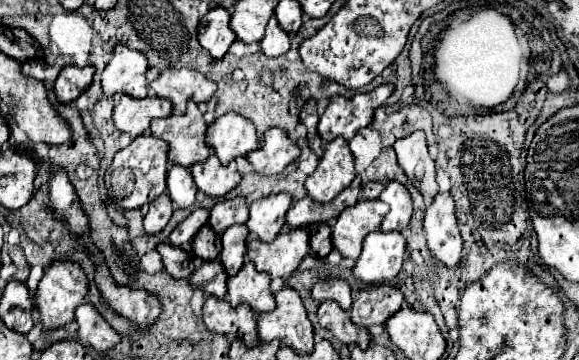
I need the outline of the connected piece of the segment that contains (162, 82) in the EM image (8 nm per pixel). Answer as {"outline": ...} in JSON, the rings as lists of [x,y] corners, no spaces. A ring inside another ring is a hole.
{"outline":[[[170,69],[154,79],[150,87],[160,99],[168,99],[178,115],[186,111],[188,101],[206,103],[216,91],[216,83],[194,69]]]}

